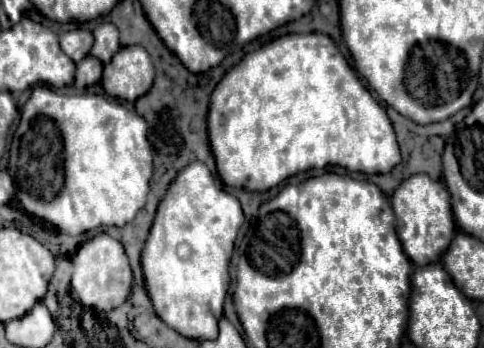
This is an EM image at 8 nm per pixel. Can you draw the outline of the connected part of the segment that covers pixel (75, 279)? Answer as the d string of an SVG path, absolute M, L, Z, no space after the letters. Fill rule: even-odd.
M97 234L95 238L87 240L85 244L81 244L77 254L73 256L71 288L77 294L77 298L81 300L81 304L85 304L89 308L95 308L101 312L119 308L127 300L127 296L131 292L131 284L133 284L133 274L131 274L131 266L129 266L129 258L127 258L121 242L111 238L109 234Z

